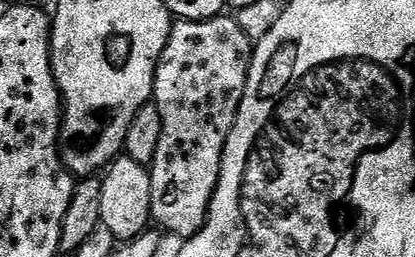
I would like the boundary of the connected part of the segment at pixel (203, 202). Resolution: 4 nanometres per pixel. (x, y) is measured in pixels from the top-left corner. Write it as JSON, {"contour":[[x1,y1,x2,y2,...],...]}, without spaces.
{"contour":[[219,16,203,22,178,20,170,27,168,44,158,61,154,73,152,104,160,112,160,144,156,144,156,156,148,164,150,172,150,216,163,226,167,235,178,240,190,240,201,234,208,222,210,203,218,192,220,172,224,168,226,141,236,124,236,116,242,108,244,88,250,80,250,58,255,43,244,36,237,17]]}

